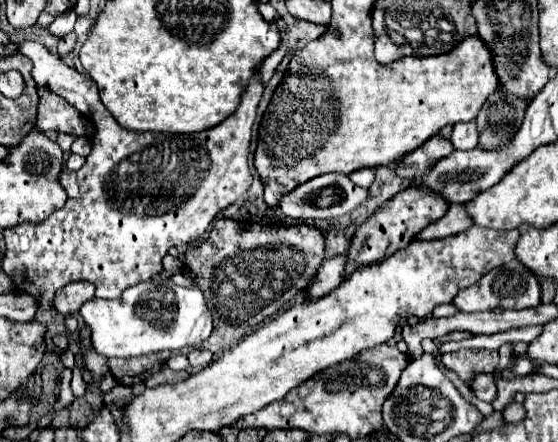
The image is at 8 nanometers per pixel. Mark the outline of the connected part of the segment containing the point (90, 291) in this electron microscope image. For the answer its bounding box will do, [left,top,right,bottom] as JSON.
[55,281,95,315]

